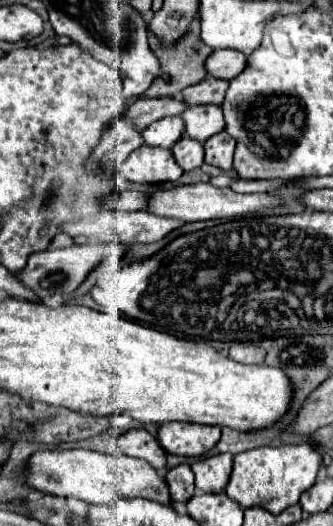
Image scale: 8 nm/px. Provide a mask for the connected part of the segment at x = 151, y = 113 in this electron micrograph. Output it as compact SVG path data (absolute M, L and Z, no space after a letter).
M143 98L143 100L137 100L137 104L131 104L131 108L127 110L127 118L133 120L133 124L141 132L151 122L173 114L183 114L185 110L187 106L183 104L183 100L177 100L177 98Z

